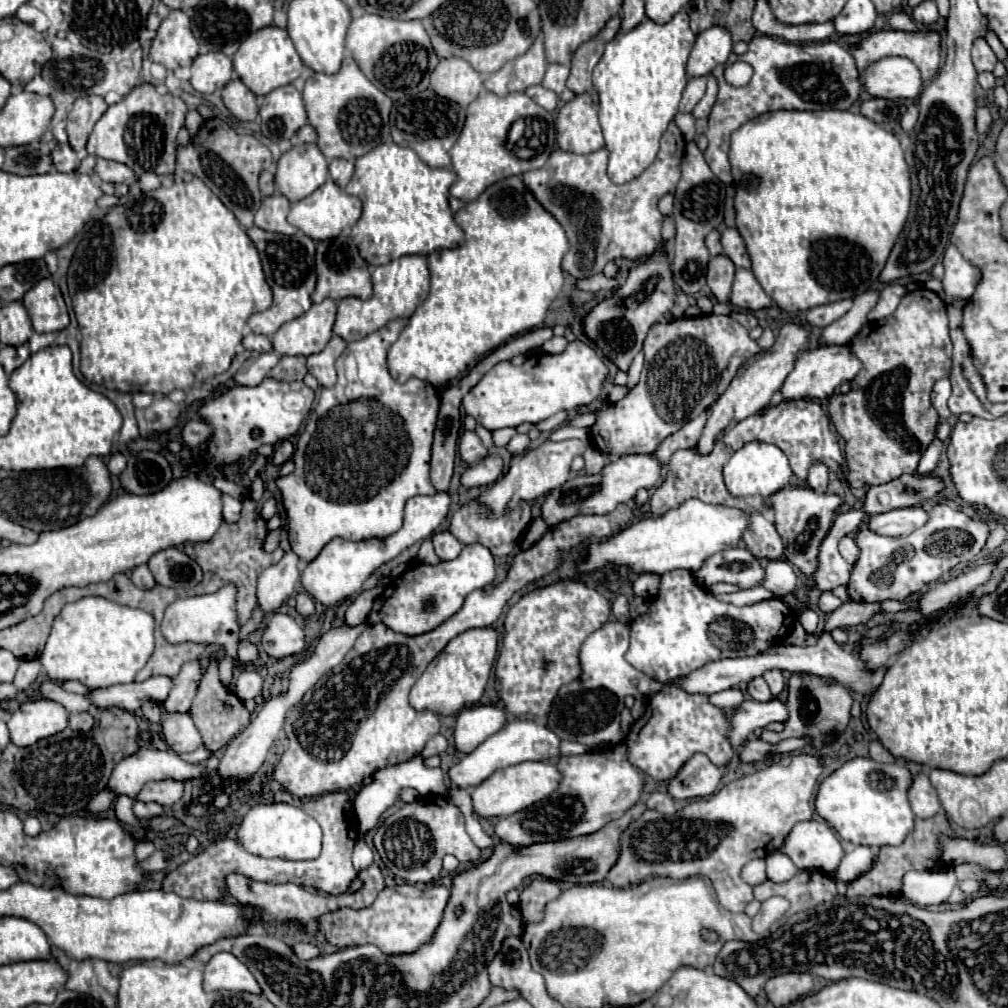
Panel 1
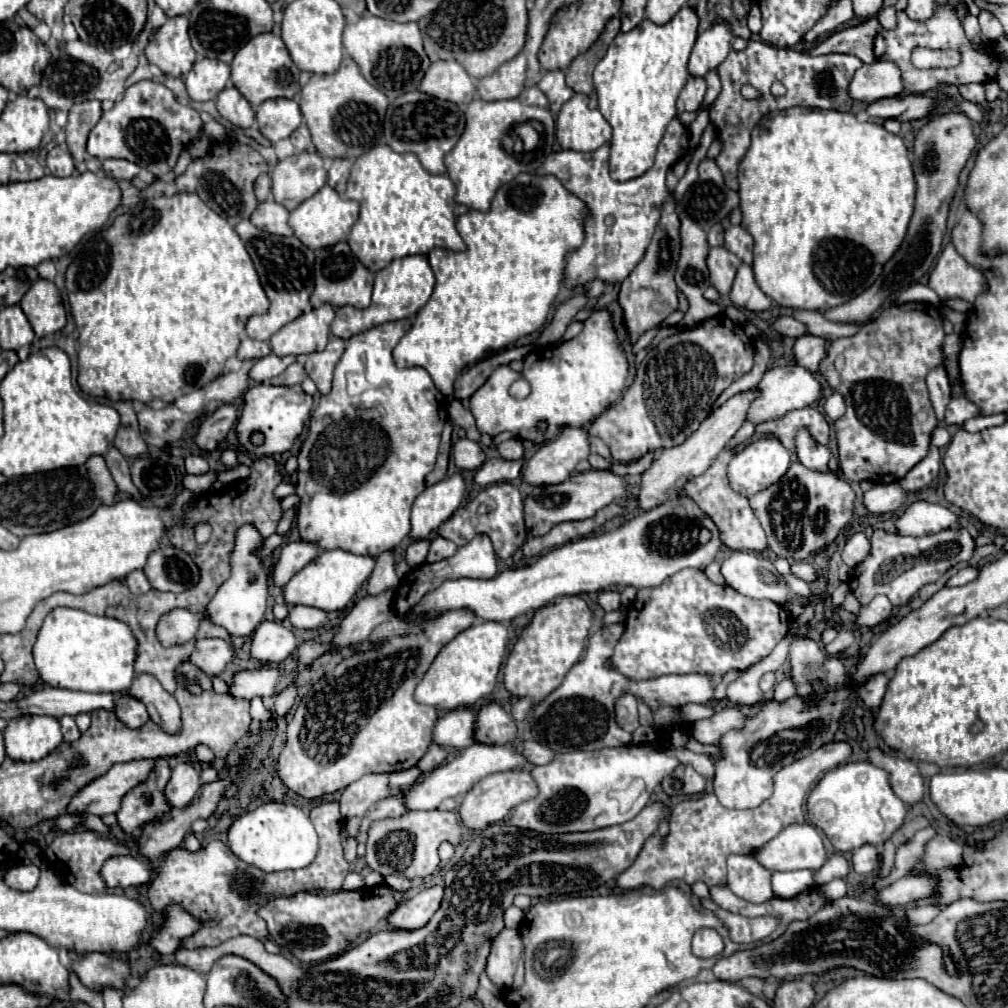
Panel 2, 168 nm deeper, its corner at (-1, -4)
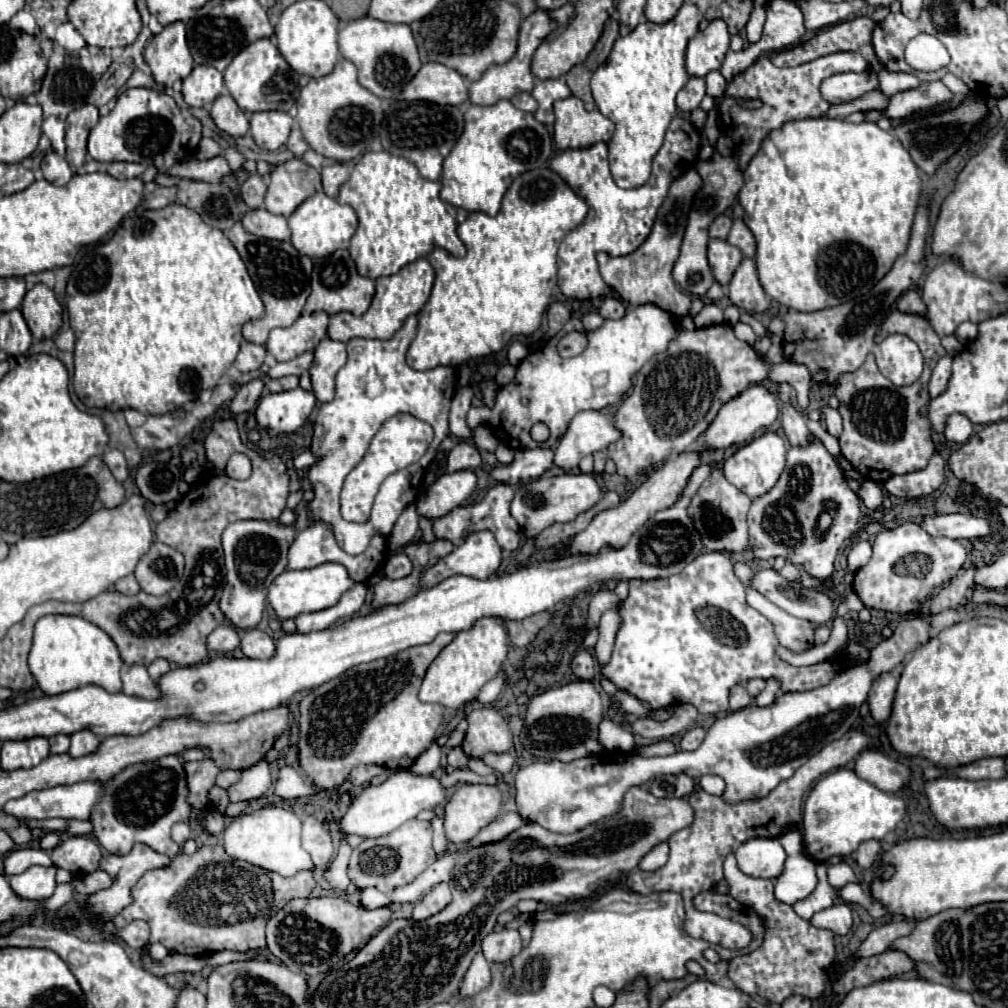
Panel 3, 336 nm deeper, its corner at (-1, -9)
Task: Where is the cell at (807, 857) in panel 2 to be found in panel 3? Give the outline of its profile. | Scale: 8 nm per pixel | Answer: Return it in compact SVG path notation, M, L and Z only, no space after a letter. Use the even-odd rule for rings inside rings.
M751 838L751 842L739 846L735 858L743 874L771 880L783 872L787 854L775 838Z

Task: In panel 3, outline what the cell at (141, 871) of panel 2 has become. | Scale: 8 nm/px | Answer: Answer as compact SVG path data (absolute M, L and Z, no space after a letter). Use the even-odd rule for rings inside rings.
M95 870L91 874L83 874L83 876L77 876L73 880L73 886L79 894L93 894L97 890L103 890L103 888L109 888L111 886L111 878L107 872L103 870Z

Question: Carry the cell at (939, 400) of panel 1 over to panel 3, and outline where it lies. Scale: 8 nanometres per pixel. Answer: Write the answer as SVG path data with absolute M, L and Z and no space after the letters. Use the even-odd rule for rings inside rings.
M943 356L937 366L933 368L933 374L931 374L931 380L929 380L929 394L935 398L939 396L941 392L945 392L947 388L947 382L951 378L951 362L953 358L951 356Z

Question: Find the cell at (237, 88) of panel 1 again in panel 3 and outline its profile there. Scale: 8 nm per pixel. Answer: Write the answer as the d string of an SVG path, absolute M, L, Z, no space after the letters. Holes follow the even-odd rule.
M223 94L213 102L211 118L219 130L223 130L233 138L245 136L249 130L247 114L235 104L235 100L229 94Z

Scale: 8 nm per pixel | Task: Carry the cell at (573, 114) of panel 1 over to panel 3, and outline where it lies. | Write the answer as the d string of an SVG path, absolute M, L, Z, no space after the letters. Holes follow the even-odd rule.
M575 96L555 102L555 146L561 150L567 148L587 148L595 142L609 142L615 130L615 124L603 116L599 110L587 112L583 102Z

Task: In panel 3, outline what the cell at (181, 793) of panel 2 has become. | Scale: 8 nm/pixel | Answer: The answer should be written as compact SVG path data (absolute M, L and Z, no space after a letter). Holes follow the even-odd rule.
M205 758L199 762L187 762L185 772L189 786L189 804L195 808L205 808L209 790L215 786L215 778L221 768L215 764L215 760Z

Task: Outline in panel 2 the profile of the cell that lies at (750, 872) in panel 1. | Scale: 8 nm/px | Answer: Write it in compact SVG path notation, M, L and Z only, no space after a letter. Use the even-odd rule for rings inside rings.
M731 855L727 859L729 889L751 903L763 903L773 897L771 871L767 871L751 855Z

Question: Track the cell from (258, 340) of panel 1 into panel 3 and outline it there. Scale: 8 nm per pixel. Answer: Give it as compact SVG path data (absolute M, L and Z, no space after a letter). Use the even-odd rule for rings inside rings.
M241 342L241 350L235 358L235 368L239 372L253 372L253 370L261 368L265 354L267 354L265 346L257 346L257 344L251 344L251 342Z

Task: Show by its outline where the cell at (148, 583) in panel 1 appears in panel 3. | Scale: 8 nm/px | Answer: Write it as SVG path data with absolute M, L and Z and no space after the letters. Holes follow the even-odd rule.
M129 574L129 576L121 578L119 582L115 582L115 590L117 590L117 592L121 592L121 594L137 594L141 588L139 588L139 584L137 584L135 576L133 576L133 574Z

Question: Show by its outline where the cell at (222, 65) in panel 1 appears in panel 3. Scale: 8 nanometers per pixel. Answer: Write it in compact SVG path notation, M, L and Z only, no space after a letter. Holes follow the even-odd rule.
M195 66L183 80L183 98L193 108L209 108L223 94L223 74L213 66Z

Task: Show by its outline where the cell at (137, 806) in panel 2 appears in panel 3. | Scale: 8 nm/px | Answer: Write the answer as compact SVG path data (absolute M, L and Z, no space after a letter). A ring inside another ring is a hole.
M169 754L153 762L131 764L107 782L103 782L103 802L91 814L93 838L111 854L127 854L135 842L143 842L153 850L175 858L179 846L171 840L171 826L177 822L201 822L207 808L193 808L187 802L187 778L179 756Z

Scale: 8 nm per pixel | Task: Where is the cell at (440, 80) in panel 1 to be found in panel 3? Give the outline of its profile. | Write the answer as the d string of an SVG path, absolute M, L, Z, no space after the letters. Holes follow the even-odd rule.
M427 62L419 68L419 74L407 82L407 90L403 90L397 100L427 100L459 106L467 102L467 96L467 82L459 72L437 62Z

